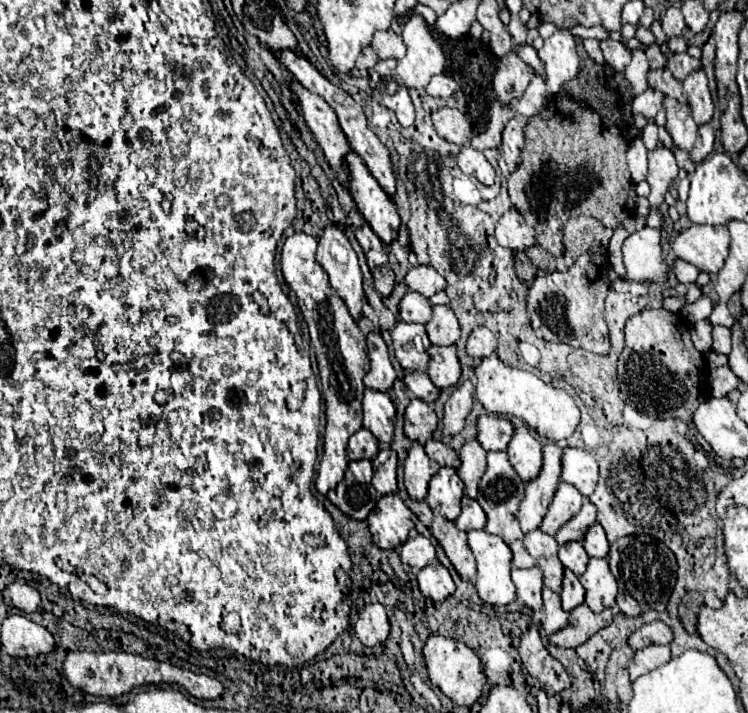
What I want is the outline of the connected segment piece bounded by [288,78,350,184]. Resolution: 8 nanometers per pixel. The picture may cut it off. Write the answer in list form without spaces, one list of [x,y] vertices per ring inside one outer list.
[[[294,78],[290,80],[288,86],[290,86],[292,94],[296,96],[296,100],[300,104],[300,112],[302,112],[304,122],[310,128],[314,140],[324,150],[324,156],[330,162],[330,166],[338,172],[338,180],[342,184],[346,184],[348,182],[348,174],[344,170],[342,158],[350,152],[350,144],[348,144],[344,132],[338,126],[336,114],[332,112],[330,104],[326,100],[320,100],[320,96],[308,92]]]

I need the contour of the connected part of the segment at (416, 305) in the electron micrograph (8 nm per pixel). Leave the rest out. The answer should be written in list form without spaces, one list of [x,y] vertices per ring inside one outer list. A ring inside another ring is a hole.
[[[406,292],[406,296],[400,300],[398,312],[400,312],[400,320],[416,322],[416,324],[426,324],[432,316],[428,300],[418,292]]]

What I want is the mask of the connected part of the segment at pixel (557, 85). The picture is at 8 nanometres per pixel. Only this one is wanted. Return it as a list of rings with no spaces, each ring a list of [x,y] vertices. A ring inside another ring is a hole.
[[[558,30],[548,40],[544,40],[544,46],[538,50],[538,58],[544,64],[548,94],[558,94],[562,84],[576,78],[580,70],[576,42],[568,30]]]

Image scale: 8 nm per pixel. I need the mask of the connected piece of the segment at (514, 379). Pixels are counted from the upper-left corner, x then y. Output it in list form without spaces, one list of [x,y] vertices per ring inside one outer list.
[[[498,356],[484,358],[476,366],[474,372],[476,372],[476,380],[478,380],[476,398],[488,412],[514,414],[520,420],[524,420],[530,428],[534,428],[540,436],[554,440],[554,442],[570,438],[574,434],[574,430],[580,422],[580,410],[578,410],[574,398],[566,390],[546,384],[536,374],[530,374],[530,372],[524,372],[518,368],[510,368],[504,362],[500,362]]]

